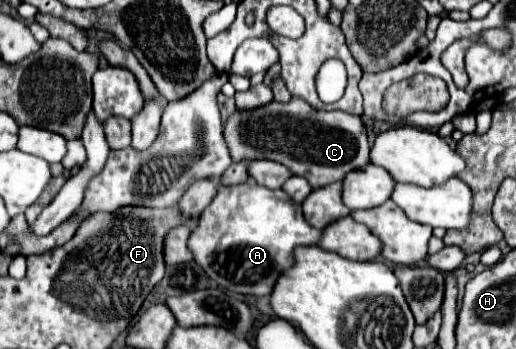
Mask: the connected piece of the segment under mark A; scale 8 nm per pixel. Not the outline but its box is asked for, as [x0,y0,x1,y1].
[188,184,322,296]

